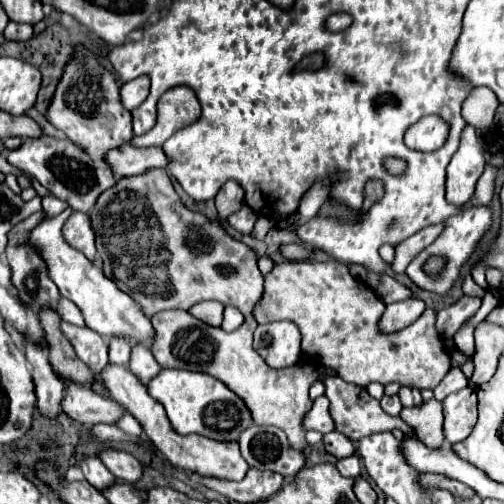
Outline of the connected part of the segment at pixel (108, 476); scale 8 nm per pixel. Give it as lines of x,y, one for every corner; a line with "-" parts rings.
96,457
80,459
80,469
84,473
84,479
96,489
106,489
116,481
116,477

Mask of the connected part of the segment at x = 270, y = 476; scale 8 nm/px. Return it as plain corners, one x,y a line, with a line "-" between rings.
248,469
246,477
242,481
224,481
224,479
202,477
200,483
226,495
228,499
234,499
240,503
258,503
258,501
272,497
282,487
284,477
280,473

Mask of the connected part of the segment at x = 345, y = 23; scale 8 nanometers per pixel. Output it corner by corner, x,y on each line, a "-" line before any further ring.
334,13
332,17
328,17
328,29
330,31
344,31
352,25
352,17
346,13

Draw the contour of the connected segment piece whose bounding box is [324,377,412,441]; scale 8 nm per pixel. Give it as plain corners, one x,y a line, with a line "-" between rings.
326,377
324,385
326,385
326,397
330,401
330,413
332,413
336,431
344,433
352,441
358,441
360,437
366,437
366,435
372,435
378,431
392,431
394,427
412,435
412,429
400,417
392,417
392,415
384,413
380,403
374,397
370,397
364,387
354,385
354,383
346,383
340,377

